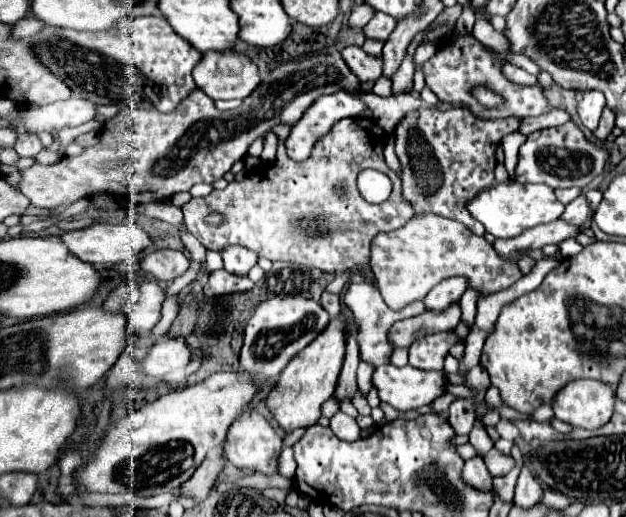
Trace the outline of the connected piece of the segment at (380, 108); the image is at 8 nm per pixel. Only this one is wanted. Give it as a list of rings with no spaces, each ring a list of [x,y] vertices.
[[[359,90],[359,100],[375,114],[375,124],[379,124],[387,134],[393,134],[393,128],[397,122],[405,116],[405,110],[417,110],[423,104],[423,100],[417,100],[413,96],[391,96],[391,98],[381,98],[373,92],[361,92]]]

